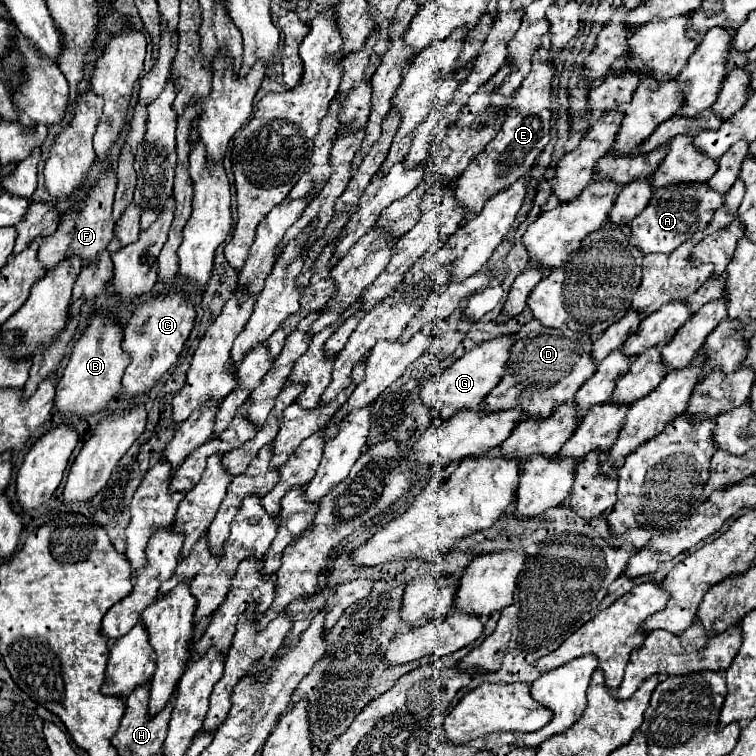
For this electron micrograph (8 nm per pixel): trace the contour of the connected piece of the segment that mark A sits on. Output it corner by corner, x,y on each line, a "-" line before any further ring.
708,183
694,185
668,185
656,189
646,209
630,221
632,237
630,243
642,249
642,253
672,253
678,245
688,241
696,231
704,231
716,209
722,207
724,195
710,189

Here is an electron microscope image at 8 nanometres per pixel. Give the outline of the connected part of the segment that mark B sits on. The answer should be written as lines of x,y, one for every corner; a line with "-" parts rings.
96,315
82,337
78,339
70,361
64,369
64,375
56,383
56,395
54,395
54,407
60,415
78,415
78,417
90,417
94,413
100,413
106,409
108,401
112,401
122,391
122,375
126,369
126,353
120,347
122,343
122,331
116,325
114,319

